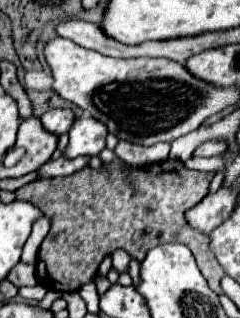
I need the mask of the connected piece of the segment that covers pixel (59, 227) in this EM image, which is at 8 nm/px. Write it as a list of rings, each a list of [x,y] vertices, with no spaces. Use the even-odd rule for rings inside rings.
[[[166,159],[156,165],[130,169],[128,181],[124,181],[118,165],[106,163],[106,171],[86,167],[68,177],[38,179],[20,187],[16,199],[32,201],[52,223],[38,251],[38,283],[58,293],[78,291],[94,279],[100,261],[118,247],[142,261],[144,253],[160,243],[184,243],[194,253],[210,289],[222,293],[220,279],[224,269],[208,247],[208,235],[192,231],[184,219],[184,211],[206,197],[210,179],[212,173],[190,171],[182,161]]]

